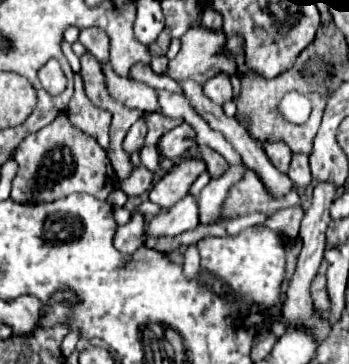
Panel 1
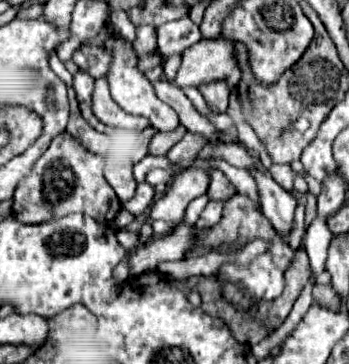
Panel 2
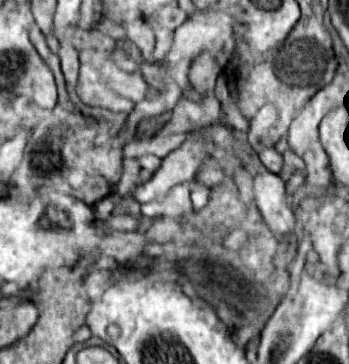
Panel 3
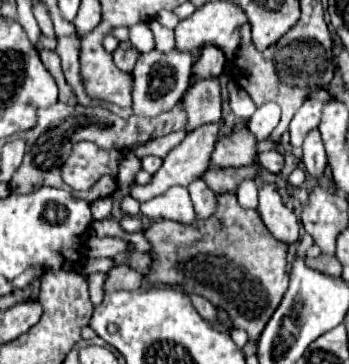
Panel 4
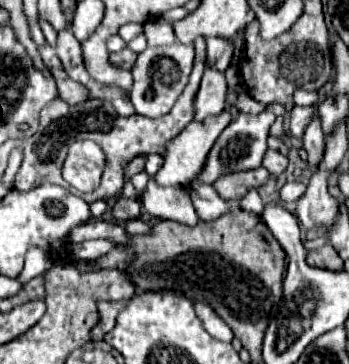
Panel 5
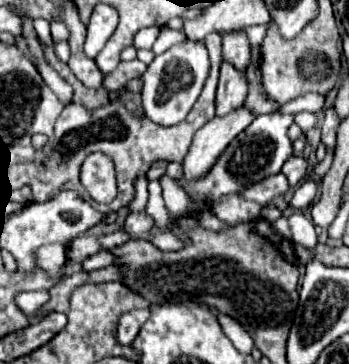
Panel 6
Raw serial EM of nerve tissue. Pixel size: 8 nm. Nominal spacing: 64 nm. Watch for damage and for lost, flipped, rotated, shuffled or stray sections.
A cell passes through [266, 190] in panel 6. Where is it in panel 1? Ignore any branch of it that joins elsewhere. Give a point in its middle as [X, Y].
[214, 160]

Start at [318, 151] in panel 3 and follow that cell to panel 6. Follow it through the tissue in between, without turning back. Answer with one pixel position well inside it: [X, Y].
[331, 126]

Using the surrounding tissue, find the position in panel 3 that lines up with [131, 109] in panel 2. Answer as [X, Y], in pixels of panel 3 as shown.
[118, 92]

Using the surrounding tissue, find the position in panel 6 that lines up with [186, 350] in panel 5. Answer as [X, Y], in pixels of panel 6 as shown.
[207, 357]

